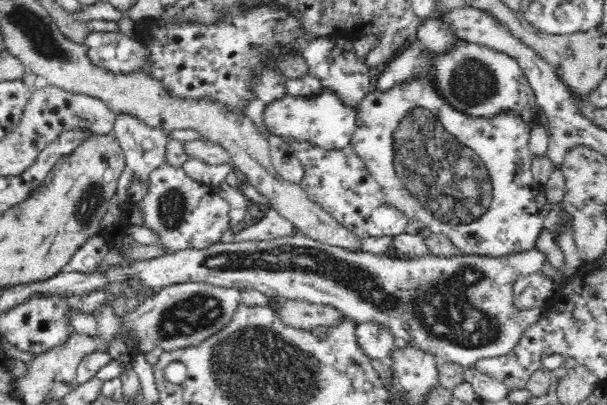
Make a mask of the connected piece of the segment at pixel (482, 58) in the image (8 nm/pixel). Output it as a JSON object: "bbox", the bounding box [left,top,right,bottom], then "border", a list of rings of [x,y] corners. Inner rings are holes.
{"bbox":[376,39,538,126],"border":[[[414,39],[389,61],[388,67],[376,81],[376,87],[380,91],[388,91],[390,87],[404,83],[406,79],[424,73],[431,75],[432,83],[437,81],[437,89],[442,97],[454,109],[466,115],[492,118],[501,112],[510,111],[519,114],[532,126],[530,119],[538,106],[534,92],[516,60],[502,52],[470,42],[458,42],[453,50],[436,54],[432,58],[418,48],[418,40]]]}

